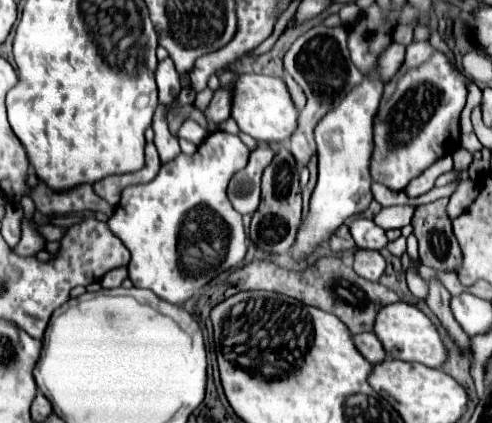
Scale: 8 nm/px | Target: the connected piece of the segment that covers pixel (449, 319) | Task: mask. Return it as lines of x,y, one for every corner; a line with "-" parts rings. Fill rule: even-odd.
428,279
428,295
426,295
426,305
430,307
430,311
440,319
442,327
454,337
454,341
460,345
460,349
470,355
470,343
468,343
468,335
462,331
462,327
458,327
452,311
450,311
450,293
448,289
436,279

